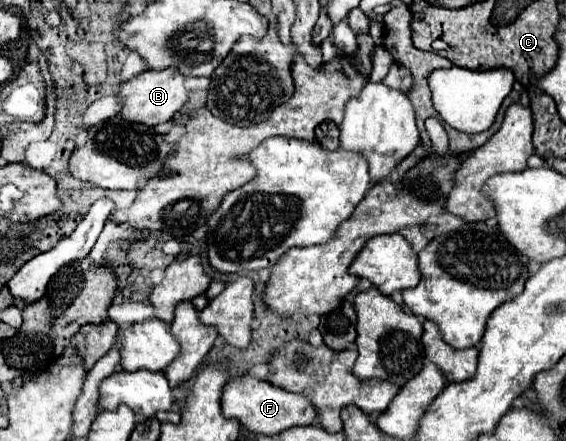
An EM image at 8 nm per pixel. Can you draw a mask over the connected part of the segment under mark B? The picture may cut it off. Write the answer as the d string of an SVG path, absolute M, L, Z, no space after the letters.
M162 69L162 71L144 71L130 81L122 83L118 89L118 95L124 97L120 115L130 123L142 123L148 127L156 127L160 123L166 123L182 109L182 105L188 101L188 93L184 87L184 75L178 73L178 69Z

